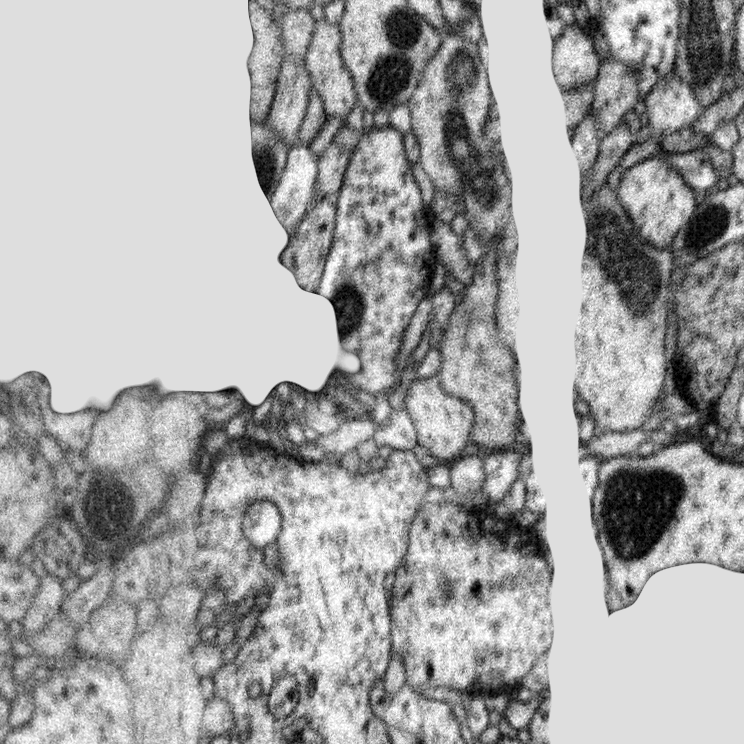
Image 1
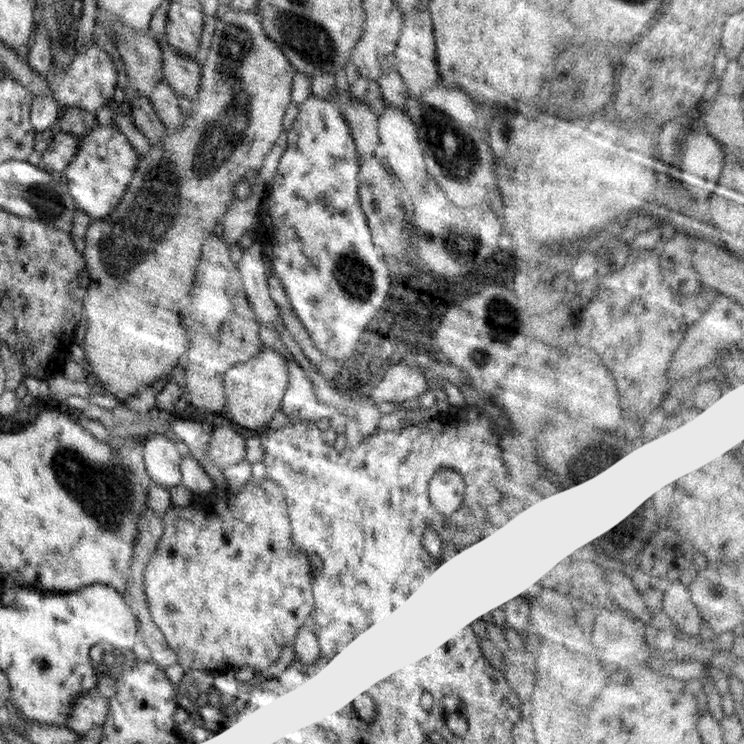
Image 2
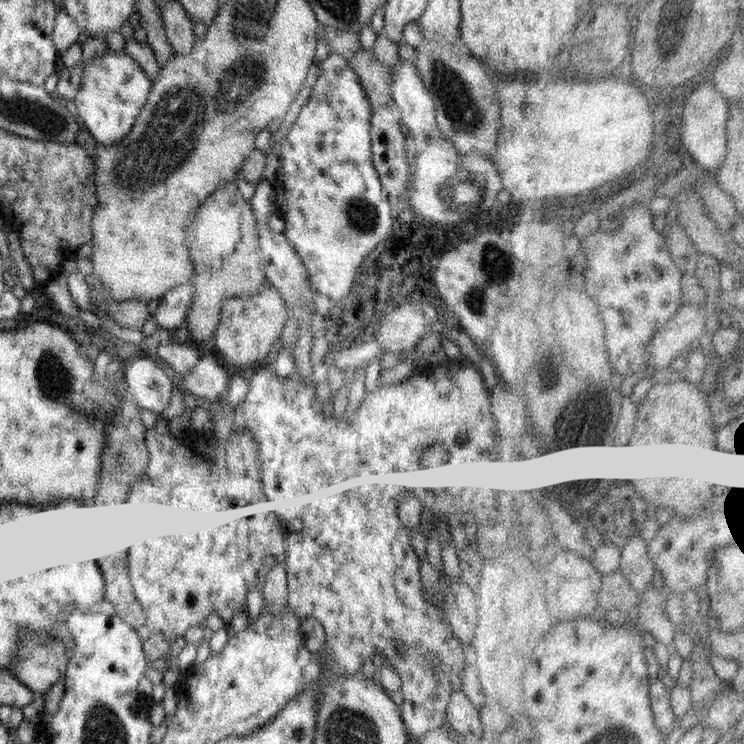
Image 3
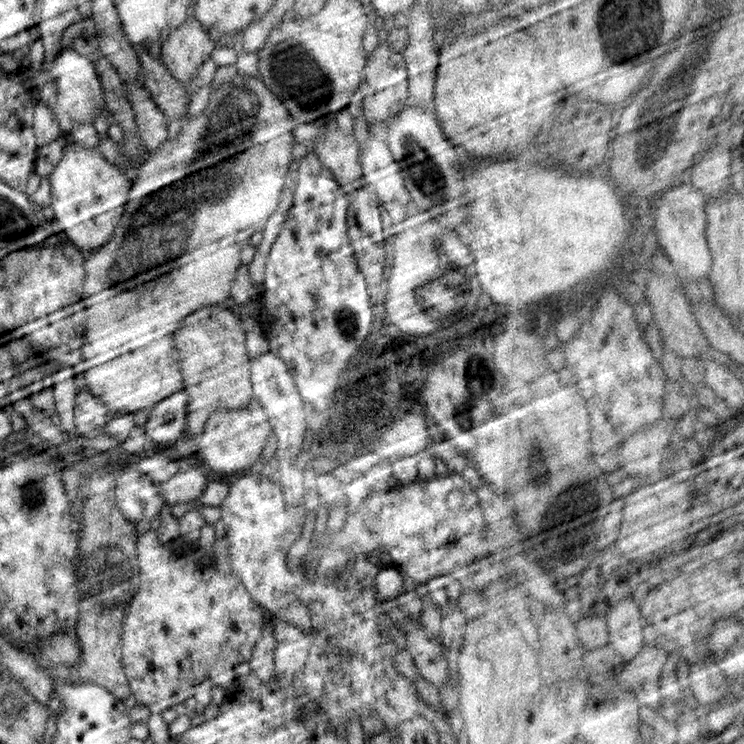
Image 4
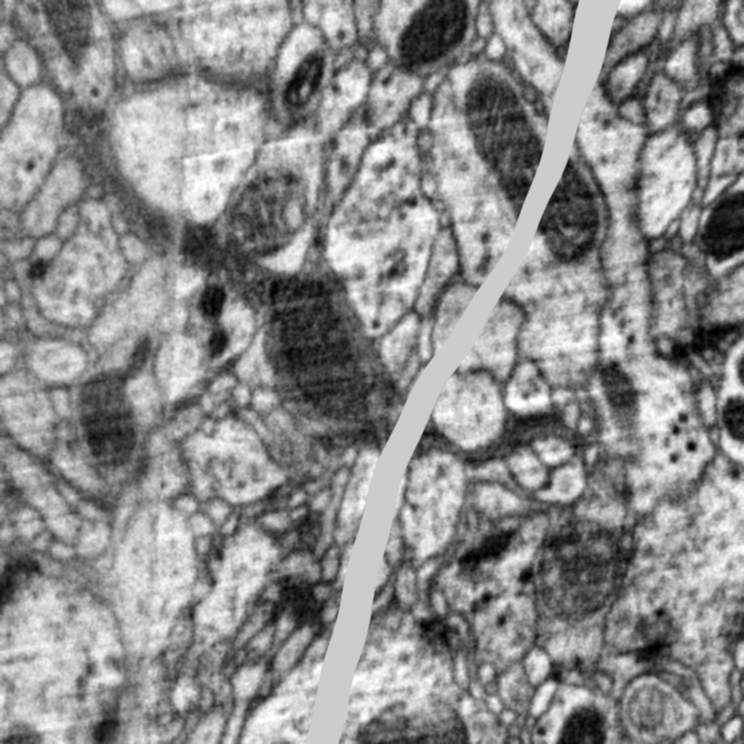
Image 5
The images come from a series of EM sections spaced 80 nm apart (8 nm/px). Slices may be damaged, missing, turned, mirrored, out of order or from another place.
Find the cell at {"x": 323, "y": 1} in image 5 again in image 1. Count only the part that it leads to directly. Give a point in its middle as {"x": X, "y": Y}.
{"x": 325, "y": 61}

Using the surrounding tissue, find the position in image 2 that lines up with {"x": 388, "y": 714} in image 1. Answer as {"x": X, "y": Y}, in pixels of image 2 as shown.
{"x": 339, "y": 728}

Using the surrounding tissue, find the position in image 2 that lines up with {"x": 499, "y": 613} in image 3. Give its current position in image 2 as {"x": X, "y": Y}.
{"x": 551, "y": 665}

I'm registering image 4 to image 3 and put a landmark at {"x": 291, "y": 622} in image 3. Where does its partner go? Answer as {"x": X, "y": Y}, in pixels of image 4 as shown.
{"x": 281, "y": 707}

